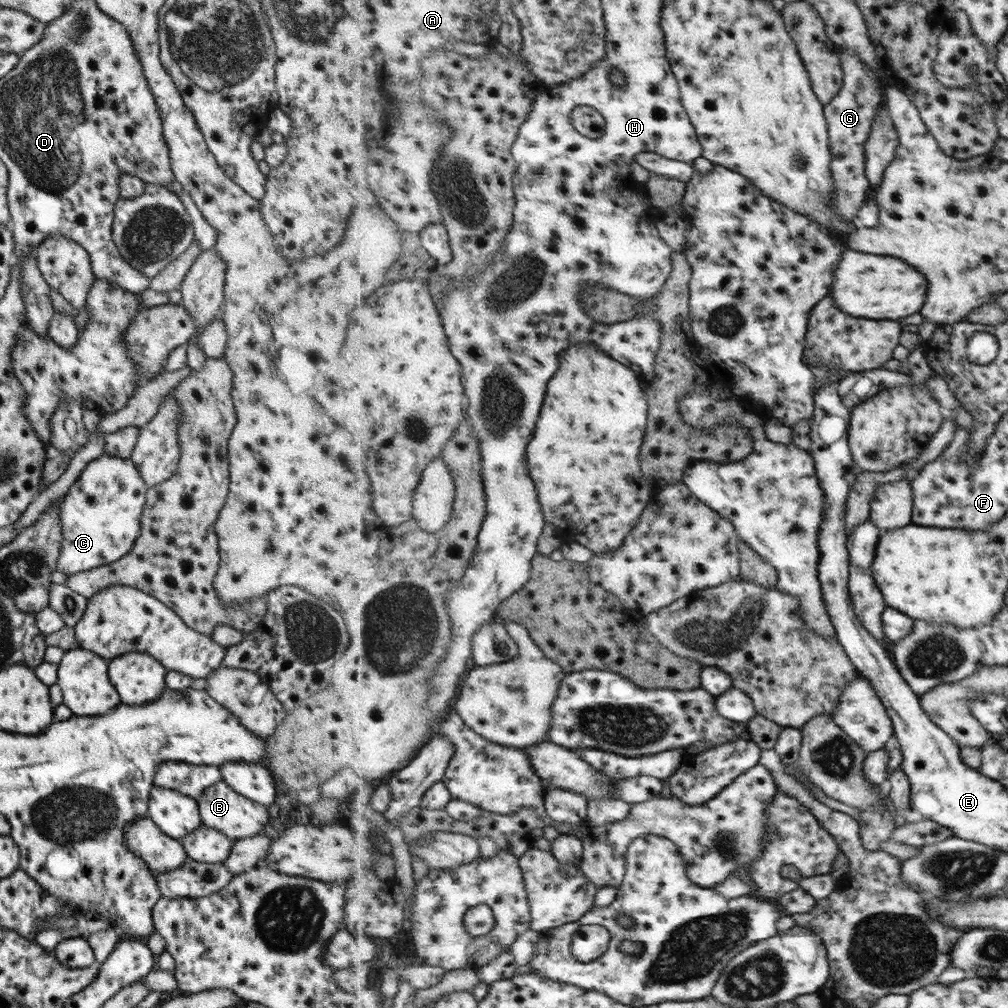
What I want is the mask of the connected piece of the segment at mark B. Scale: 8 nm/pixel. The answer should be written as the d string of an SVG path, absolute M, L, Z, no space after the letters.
M217 781L204 788L196 798L201 824L219 831L232 841L255 836L267 825L268 812L263 805L237 794L223 781Z

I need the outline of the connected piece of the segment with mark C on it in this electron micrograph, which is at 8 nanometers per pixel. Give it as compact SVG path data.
M102 453L85 464L77 480L56 504L63 539L55 570L74 575L109 564L127 554L139 534L139 520L148 490L130 459Z

